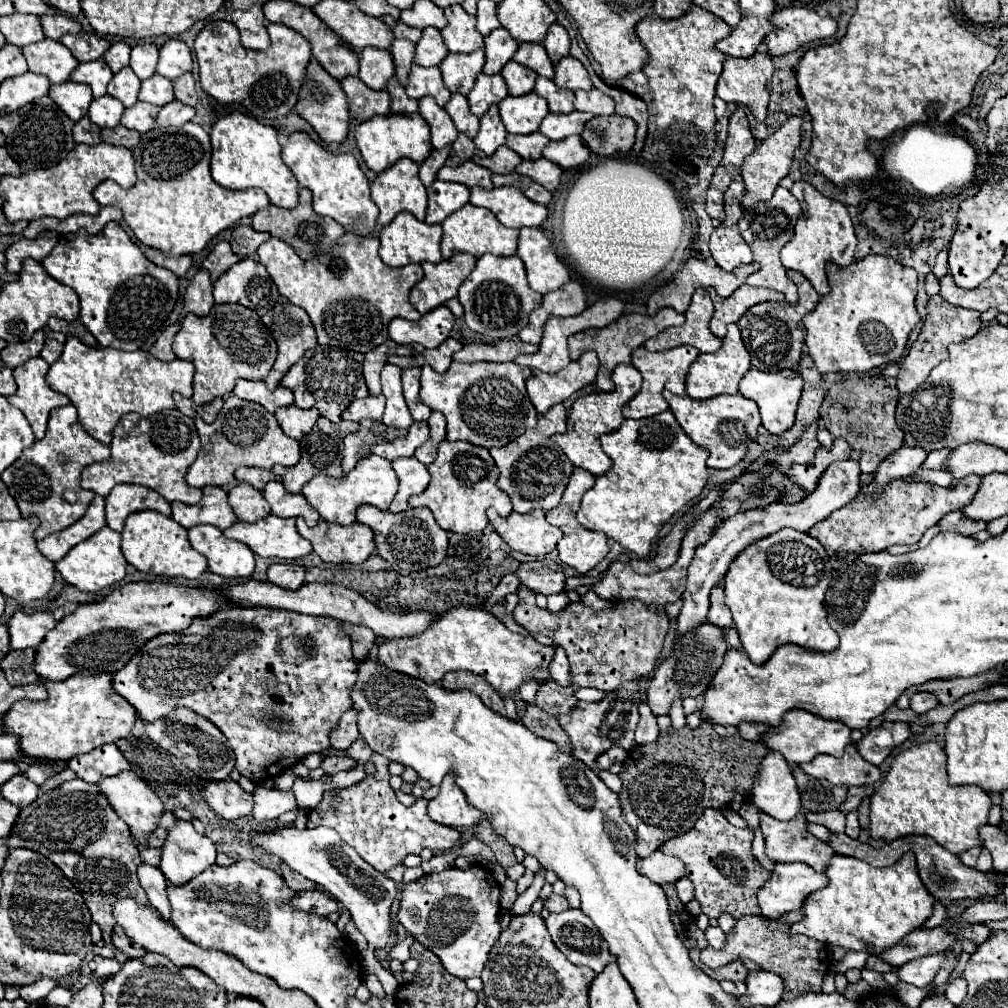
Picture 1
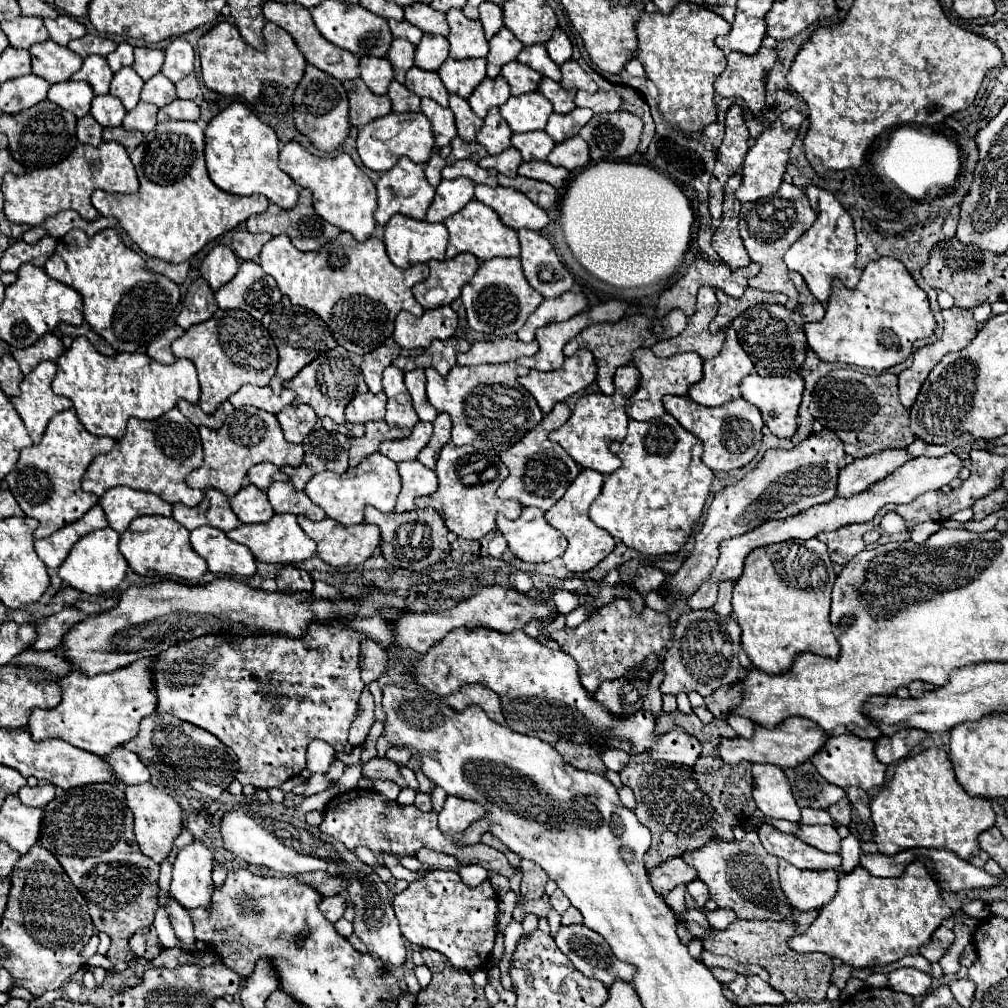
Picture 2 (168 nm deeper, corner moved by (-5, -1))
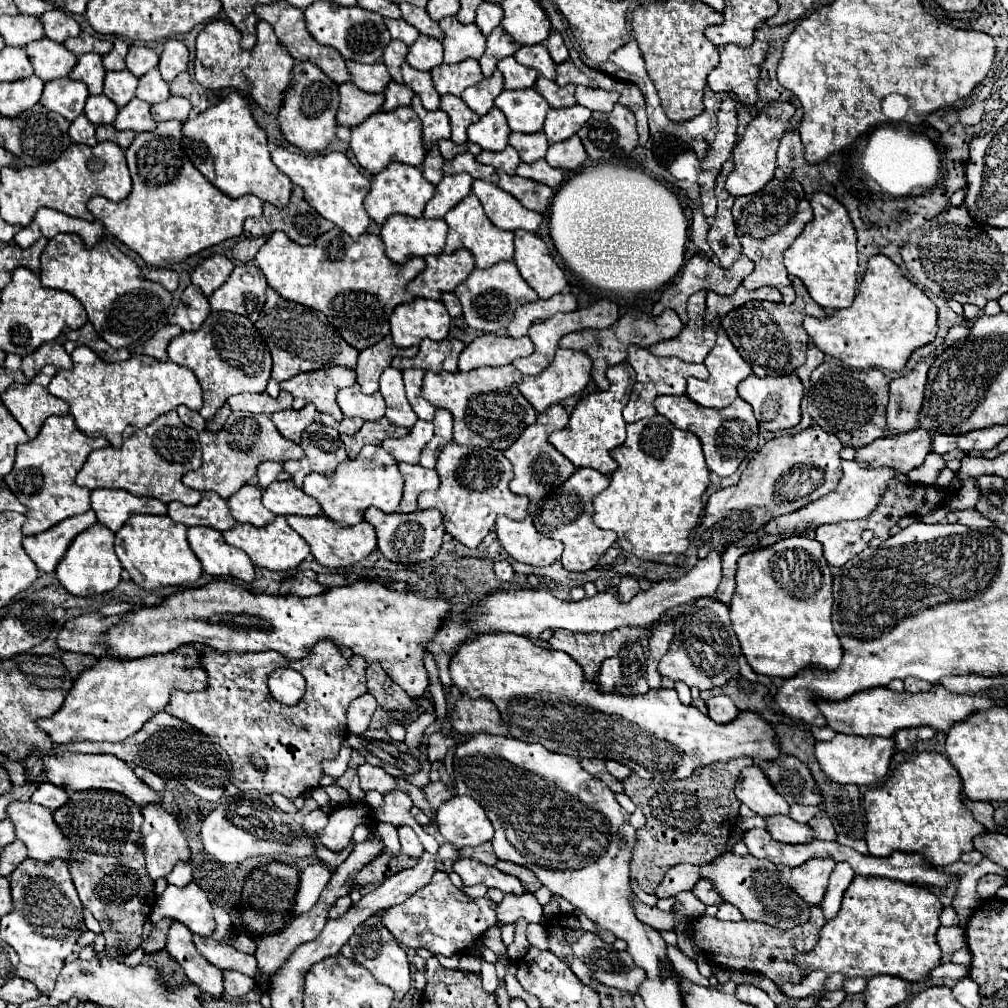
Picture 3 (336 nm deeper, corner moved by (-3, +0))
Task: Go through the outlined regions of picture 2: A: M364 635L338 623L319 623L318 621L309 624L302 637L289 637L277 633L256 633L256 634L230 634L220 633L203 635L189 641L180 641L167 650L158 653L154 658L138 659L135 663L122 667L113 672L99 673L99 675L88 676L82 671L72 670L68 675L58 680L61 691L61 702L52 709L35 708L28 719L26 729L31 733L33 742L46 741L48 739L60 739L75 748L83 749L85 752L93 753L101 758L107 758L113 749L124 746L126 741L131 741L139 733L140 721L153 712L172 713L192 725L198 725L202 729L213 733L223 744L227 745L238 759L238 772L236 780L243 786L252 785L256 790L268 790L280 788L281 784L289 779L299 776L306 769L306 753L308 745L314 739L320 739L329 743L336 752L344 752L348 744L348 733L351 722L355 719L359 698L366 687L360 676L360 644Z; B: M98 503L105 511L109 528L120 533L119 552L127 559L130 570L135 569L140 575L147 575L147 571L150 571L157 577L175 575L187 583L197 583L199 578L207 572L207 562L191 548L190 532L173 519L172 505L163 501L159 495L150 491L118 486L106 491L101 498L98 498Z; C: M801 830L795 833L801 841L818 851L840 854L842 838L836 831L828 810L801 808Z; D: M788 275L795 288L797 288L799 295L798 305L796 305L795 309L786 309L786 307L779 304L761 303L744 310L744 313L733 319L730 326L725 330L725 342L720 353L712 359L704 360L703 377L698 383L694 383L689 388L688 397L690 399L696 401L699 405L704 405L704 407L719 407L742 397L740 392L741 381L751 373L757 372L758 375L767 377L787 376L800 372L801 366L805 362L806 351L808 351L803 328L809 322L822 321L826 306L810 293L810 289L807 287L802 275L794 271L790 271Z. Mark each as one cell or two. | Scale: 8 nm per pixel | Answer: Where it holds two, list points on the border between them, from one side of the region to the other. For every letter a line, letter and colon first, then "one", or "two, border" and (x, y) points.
A: two, border (152, 658), (153, 665), (150, 669), (150, 674), (156, 698), (156, 711)
B: two, border (171, 516), (143, 514), (135, 518), (120, 534)
C: two, border (802, 824), (818, 824), (833, 824)
D: two, border (730, 326), (736, 332), (740, 346), (752, 360), (754, 371)

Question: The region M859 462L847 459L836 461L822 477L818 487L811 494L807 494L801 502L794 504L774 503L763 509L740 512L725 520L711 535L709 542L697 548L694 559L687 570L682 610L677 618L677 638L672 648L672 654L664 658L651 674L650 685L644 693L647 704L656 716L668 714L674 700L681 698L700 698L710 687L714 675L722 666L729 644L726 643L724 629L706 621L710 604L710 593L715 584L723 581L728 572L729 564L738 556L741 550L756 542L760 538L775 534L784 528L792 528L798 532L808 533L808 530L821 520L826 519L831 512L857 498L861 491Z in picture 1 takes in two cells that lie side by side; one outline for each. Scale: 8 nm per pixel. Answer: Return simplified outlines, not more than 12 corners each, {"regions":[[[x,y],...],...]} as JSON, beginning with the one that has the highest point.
{"regions":[[[833,462],[794,504],[740,512],[697,548],[677,635],[706,621],[710,593],[751,542],[808,533],[857,498],[859,462]],[[724,629],[677,635],[644,693],[656,716],[700,698],[722,666]]]}

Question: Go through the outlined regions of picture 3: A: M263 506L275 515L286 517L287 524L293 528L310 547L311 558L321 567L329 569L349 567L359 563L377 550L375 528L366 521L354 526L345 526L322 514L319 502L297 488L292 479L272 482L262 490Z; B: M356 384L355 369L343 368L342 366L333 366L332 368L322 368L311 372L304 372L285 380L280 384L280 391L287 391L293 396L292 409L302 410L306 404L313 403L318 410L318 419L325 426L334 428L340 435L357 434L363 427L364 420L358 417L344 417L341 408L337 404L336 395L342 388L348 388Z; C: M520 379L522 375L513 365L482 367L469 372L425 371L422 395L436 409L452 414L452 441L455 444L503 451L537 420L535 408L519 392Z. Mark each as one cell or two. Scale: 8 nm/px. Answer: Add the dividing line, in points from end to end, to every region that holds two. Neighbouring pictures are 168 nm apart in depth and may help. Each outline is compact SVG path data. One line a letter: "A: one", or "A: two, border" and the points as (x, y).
A: two, border (321, 513), (309, 516), (289, 514), (286, 517)
B: two, border (319, 414), (325, 412), (338, 420), (344, 417)
C: one

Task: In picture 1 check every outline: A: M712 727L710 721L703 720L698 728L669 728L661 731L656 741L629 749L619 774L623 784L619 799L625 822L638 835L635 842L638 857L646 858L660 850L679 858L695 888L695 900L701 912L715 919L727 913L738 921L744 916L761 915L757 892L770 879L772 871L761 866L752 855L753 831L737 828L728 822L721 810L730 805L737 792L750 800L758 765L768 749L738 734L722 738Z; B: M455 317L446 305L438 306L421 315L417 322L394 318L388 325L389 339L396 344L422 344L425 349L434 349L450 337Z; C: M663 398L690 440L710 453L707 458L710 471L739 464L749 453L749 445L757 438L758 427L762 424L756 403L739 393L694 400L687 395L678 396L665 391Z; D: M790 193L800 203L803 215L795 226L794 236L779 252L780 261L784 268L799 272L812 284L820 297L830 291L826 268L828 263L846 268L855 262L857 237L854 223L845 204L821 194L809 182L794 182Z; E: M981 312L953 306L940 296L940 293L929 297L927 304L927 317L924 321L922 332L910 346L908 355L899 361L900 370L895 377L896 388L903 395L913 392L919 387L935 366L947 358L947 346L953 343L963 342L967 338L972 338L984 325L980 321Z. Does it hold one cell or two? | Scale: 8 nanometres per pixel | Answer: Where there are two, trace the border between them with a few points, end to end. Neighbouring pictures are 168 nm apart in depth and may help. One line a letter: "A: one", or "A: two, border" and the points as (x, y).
A: two, border (720, 811), (707, 808), (690, 829), (668, 839), (659, 849)
B: one
C: one
D: one
E: one

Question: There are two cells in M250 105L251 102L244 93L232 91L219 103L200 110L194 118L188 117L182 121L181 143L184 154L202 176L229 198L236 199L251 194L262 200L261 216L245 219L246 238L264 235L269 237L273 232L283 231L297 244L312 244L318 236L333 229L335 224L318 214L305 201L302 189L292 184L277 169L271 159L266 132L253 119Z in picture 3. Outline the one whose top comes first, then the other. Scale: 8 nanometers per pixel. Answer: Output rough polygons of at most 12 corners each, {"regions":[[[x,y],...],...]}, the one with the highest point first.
{"regions":[[[244,93],[181,125],[182,148],[229,198],[283,207],[271,159]],[[293,186],[287,205],[264,202],[247,218],[249,239],[283,231],[297,244],[312,244],[335,224],[323,218]]]}

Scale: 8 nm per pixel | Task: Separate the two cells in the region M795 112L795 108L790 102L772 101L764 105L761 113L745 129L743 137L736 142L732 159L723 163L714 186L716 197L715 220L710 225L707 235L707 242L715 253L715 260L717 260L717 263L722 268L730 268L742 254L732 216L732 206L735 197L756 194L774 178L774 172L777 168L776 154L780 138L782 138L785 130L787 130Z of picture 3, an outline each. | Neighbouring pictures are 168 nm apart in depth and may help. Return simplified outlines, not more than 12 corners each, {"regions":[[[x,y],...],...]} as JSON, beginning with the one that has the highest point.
{"regions":[[[772,101],[749,123],[732,153],[725,184],[733,197],[774,178],[780,138],[795,112]],[[725,161],[714,186],[715,220],[707,242],[722,268],[742,254],[732,216],[735,197],[725,188]]]}

